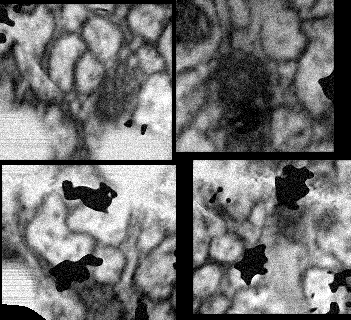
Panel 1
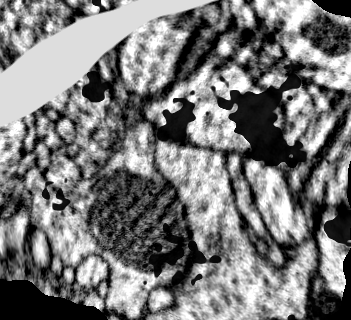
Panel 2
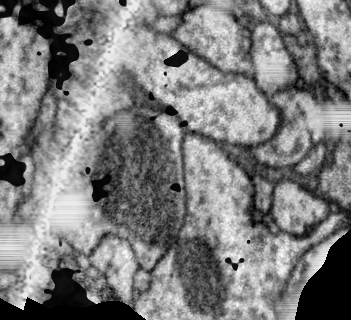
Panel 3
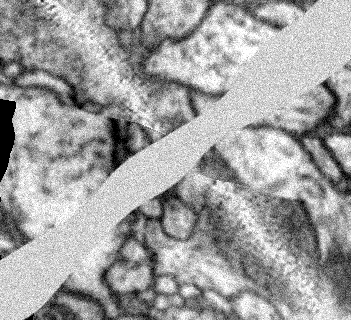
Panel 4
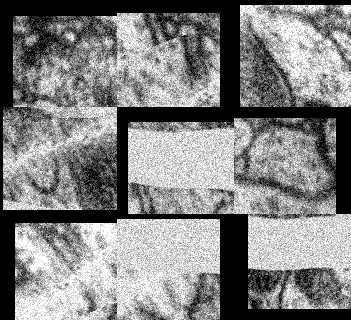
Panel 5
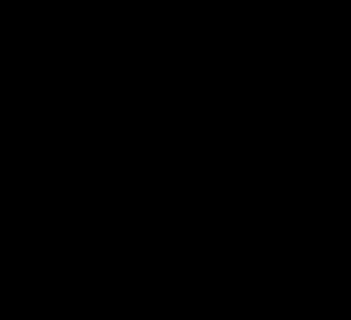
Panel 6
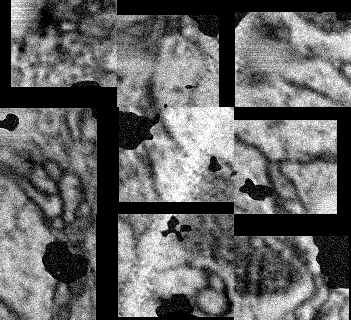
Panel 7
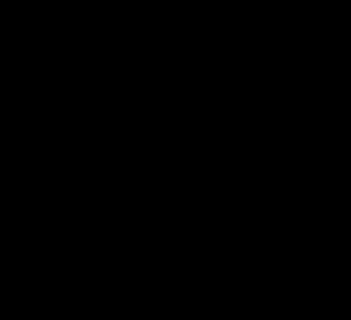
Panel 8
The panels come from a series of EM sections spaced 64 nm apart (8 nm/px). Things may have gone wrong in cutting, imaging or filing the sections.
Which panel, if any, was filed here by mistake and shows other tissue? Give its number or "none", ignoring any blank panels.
1

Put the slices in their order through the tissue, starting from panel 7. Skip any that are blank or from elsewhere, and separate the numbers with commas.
7, 2, 4, 5, 3

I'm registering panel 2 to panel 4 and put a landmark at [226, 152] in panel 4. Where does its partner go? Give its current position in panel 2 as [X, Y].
[174, 176]

